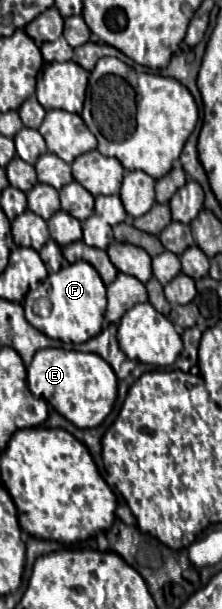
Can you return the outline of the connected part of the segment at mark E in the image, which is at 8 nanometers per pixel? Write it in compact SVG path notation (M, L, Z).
M40 349L28 367L28 389L50 403L60 415L80 429L98 427L112 411L118 395L118 379L112 367L94 353Z

